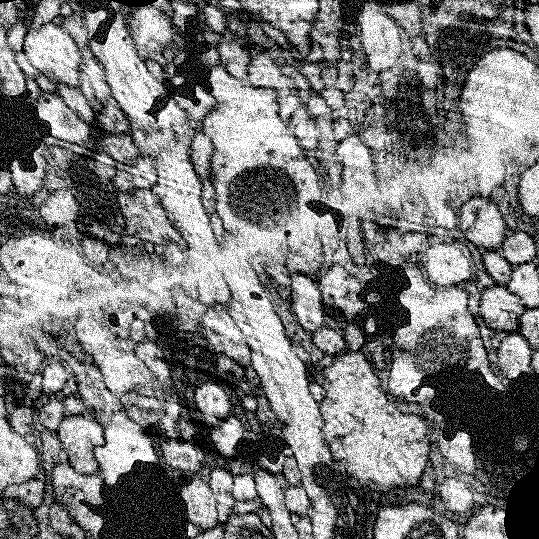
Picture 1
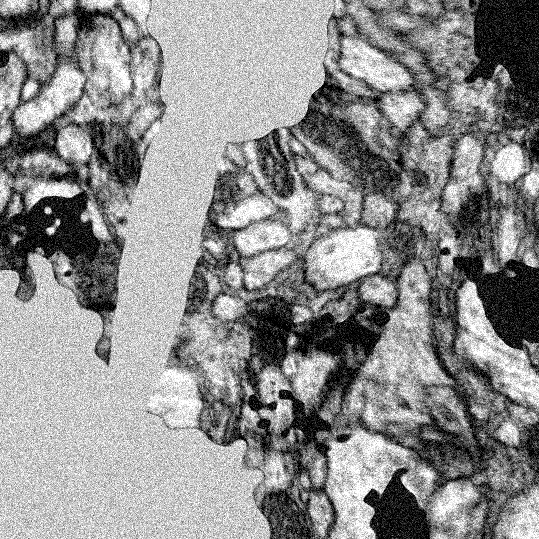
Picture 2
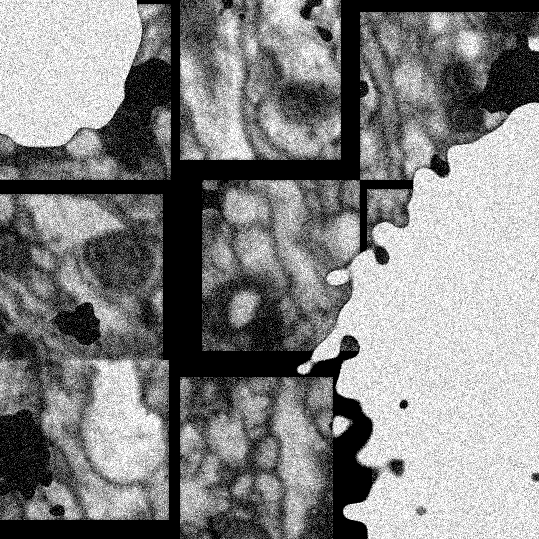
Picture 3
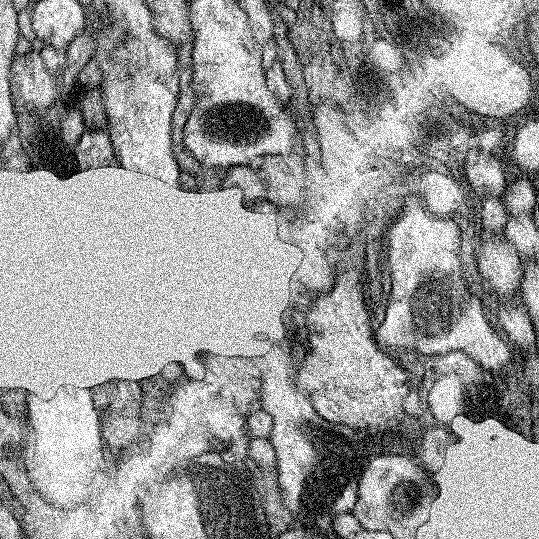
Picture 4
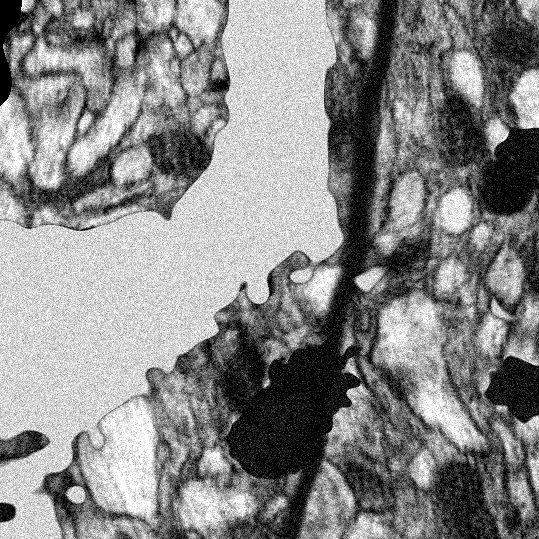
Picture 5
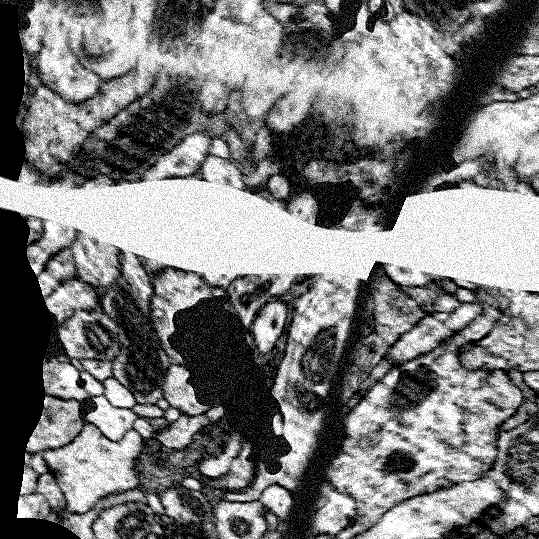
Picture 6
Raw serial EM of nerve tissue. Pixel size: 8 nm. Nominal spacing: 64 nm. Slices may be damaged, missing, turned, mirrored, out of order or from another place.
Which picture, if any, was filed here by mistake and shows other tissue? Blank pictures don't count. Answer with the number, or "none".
6

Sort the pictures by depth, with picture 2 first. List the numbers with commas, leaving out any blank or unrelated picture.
2, 5, 3, 4, 1

